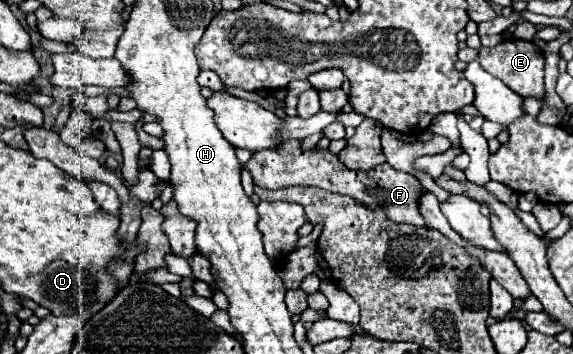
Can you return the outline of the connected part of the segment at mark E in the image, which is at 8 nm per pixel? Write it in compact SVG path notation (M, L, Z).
M508 38L494 48L482 48L478 54L478 62L482 64L482 68L486 72L500 78L504 84L508 84L512 90L516 90L516 94L520 94L522 98L530 98L530 96L544 98L546 96L546 90L544 90L544 54L534 42Z

